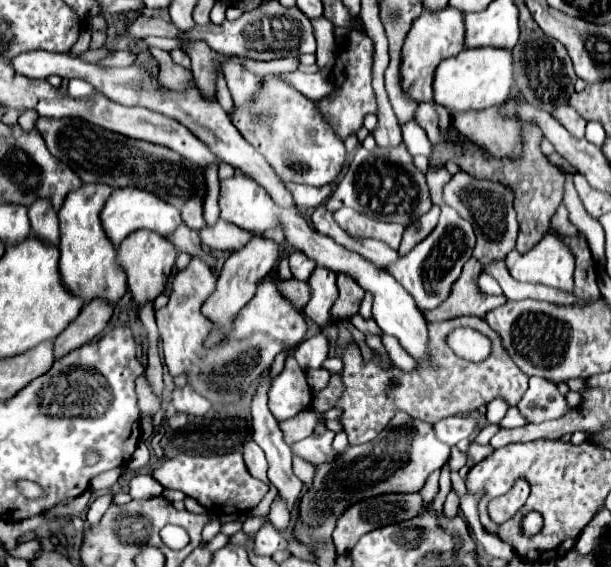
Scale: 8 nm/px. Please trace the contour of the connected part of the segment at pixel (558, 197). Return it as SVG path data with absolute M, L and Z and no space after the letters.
M523 124L525 130L525 150L519 160L509 158L497 158L493 154L485 156L481 152L457 152L457 150L445 150L443 146L435 146L435 154L441 156L441 160L455 160L461 170L469 172L475 178L485 178L489 182L501 184L513 192L513 206L517 212L519 222L519 236L517 236L517 250L527 252L531 250L543 236L551 230L551 216L557 212L557 208L563 202L565 192L565 174L553 166L545 154L541 152L541 130L533 124Z

